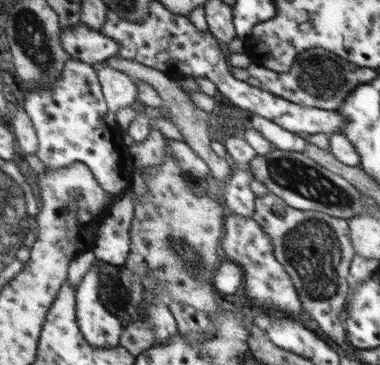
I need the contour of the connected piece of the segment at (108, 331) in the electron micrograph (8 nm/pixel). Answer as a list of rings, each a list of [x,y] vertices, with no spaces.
[[[96,265],[87,268],[75,288],[75,317],[84,340],[91,347],[118,345],[122,326],[99,301],[99,270]]]

